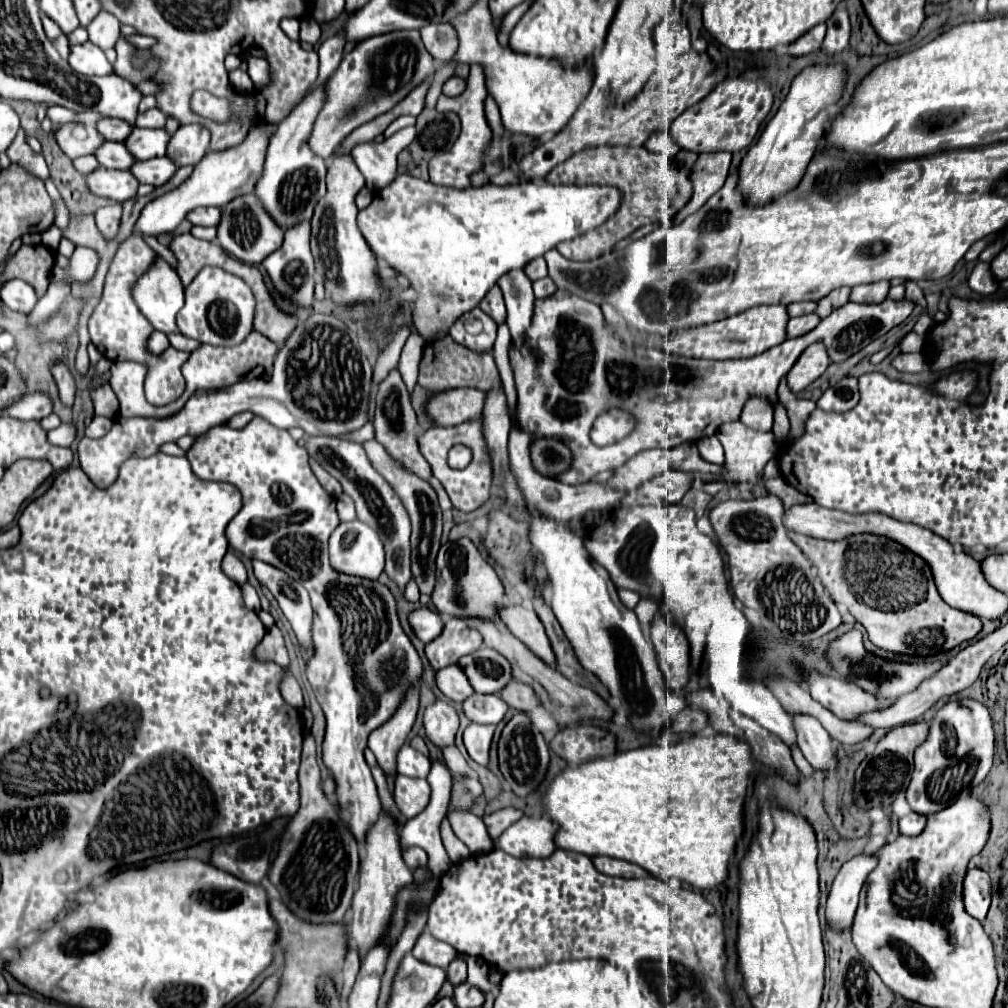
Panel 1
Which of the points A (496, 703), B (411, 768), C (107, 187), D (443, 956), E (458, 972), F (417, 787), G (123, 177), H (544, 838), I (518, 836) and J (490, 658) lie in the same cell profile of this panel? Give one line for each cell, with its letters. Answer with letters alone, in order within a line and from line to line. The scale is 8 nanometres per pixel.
A
B
C G
D
E
F
H I
J

